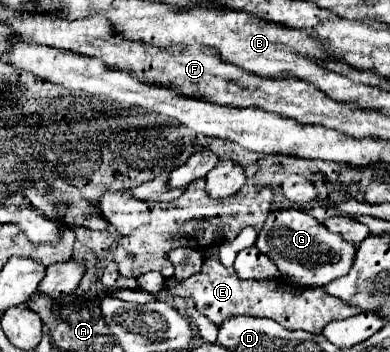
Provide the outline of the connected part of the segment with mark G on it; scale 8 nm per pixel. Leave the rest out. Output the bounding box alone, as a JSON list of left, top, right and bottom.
[256,208,356,288]

